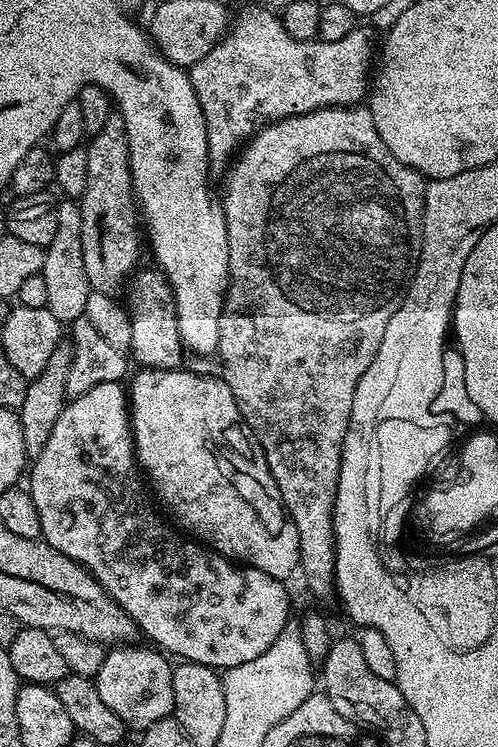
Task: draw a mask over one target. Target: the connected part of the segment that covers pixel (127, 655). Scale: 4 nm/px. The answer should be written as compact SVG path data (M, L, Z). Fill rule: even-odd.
M129 642L105 651L102 670L98 670L94 679L102 702L106 702L106 706L110 706L110 710L114 710L114 714L118 714L118 718L122 718L125 726L129 729L143 730L150 727L154 722L166 720L172 716L172 707L174 706L173 665L168 664L169 657L163 651L152 646L139 648L138 645L139 643Z

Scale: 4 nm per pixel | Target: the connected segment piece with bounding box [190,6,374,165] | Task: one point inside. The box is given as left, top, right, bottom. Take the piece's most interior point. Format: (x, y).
(256, 74)

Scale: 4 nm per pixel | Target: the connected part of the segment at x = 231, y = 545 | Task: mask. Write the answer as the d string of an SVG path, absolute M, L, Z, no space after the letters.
M140 368L137 376L131 377L130 427L136 444L137 465L150 484L152 479L160 495L159 503L168 507L167 515L185 533L193 532L188 534L241 566L257 568L262 574L287 581L288 576L297 575L300 567L298 530L284 510L262 446L242 418L238 402L234 402L234 394L230 394L230 386L223 378L184 371L180 368Z

